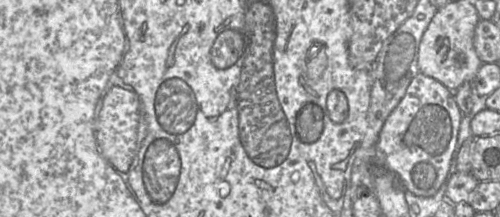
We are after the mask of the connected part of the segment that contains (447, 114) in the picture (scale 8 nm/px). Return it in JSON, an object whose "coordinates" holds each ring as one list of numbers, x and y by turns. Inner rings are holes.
{"coordinates":[[418,73,379,134,376,148,380,152,381,166,393,173,394,179,404,191,419,197,434,195,449,178,450,161,457,142,461,118,462,113,457,106,453,91,432,77]]}

